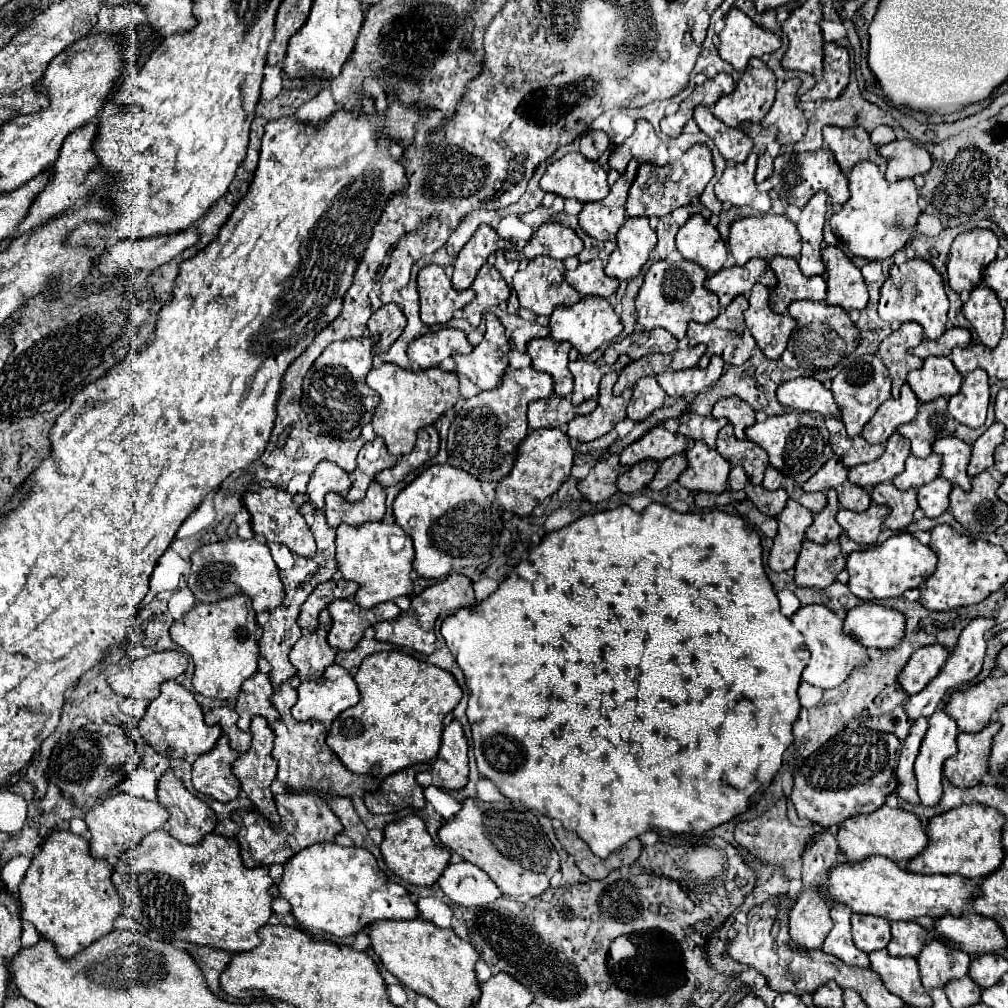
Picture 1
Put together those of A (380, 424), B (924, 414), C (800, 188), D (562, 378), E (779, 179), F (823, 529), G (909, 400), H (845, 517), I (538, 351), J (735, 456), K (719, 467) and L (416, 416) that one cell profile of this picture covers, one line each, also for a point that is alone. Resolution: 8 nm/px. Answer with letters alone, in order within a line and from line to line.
A L
B
C E
D I
F
G
H
J
K

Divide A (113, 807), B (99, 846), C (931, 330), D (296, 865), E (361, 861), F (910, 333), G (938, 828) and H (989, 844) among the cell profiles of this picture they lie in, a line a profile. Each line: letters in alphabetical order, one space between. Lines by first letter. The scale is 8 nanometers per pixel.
A B
C
D E
F
G H

